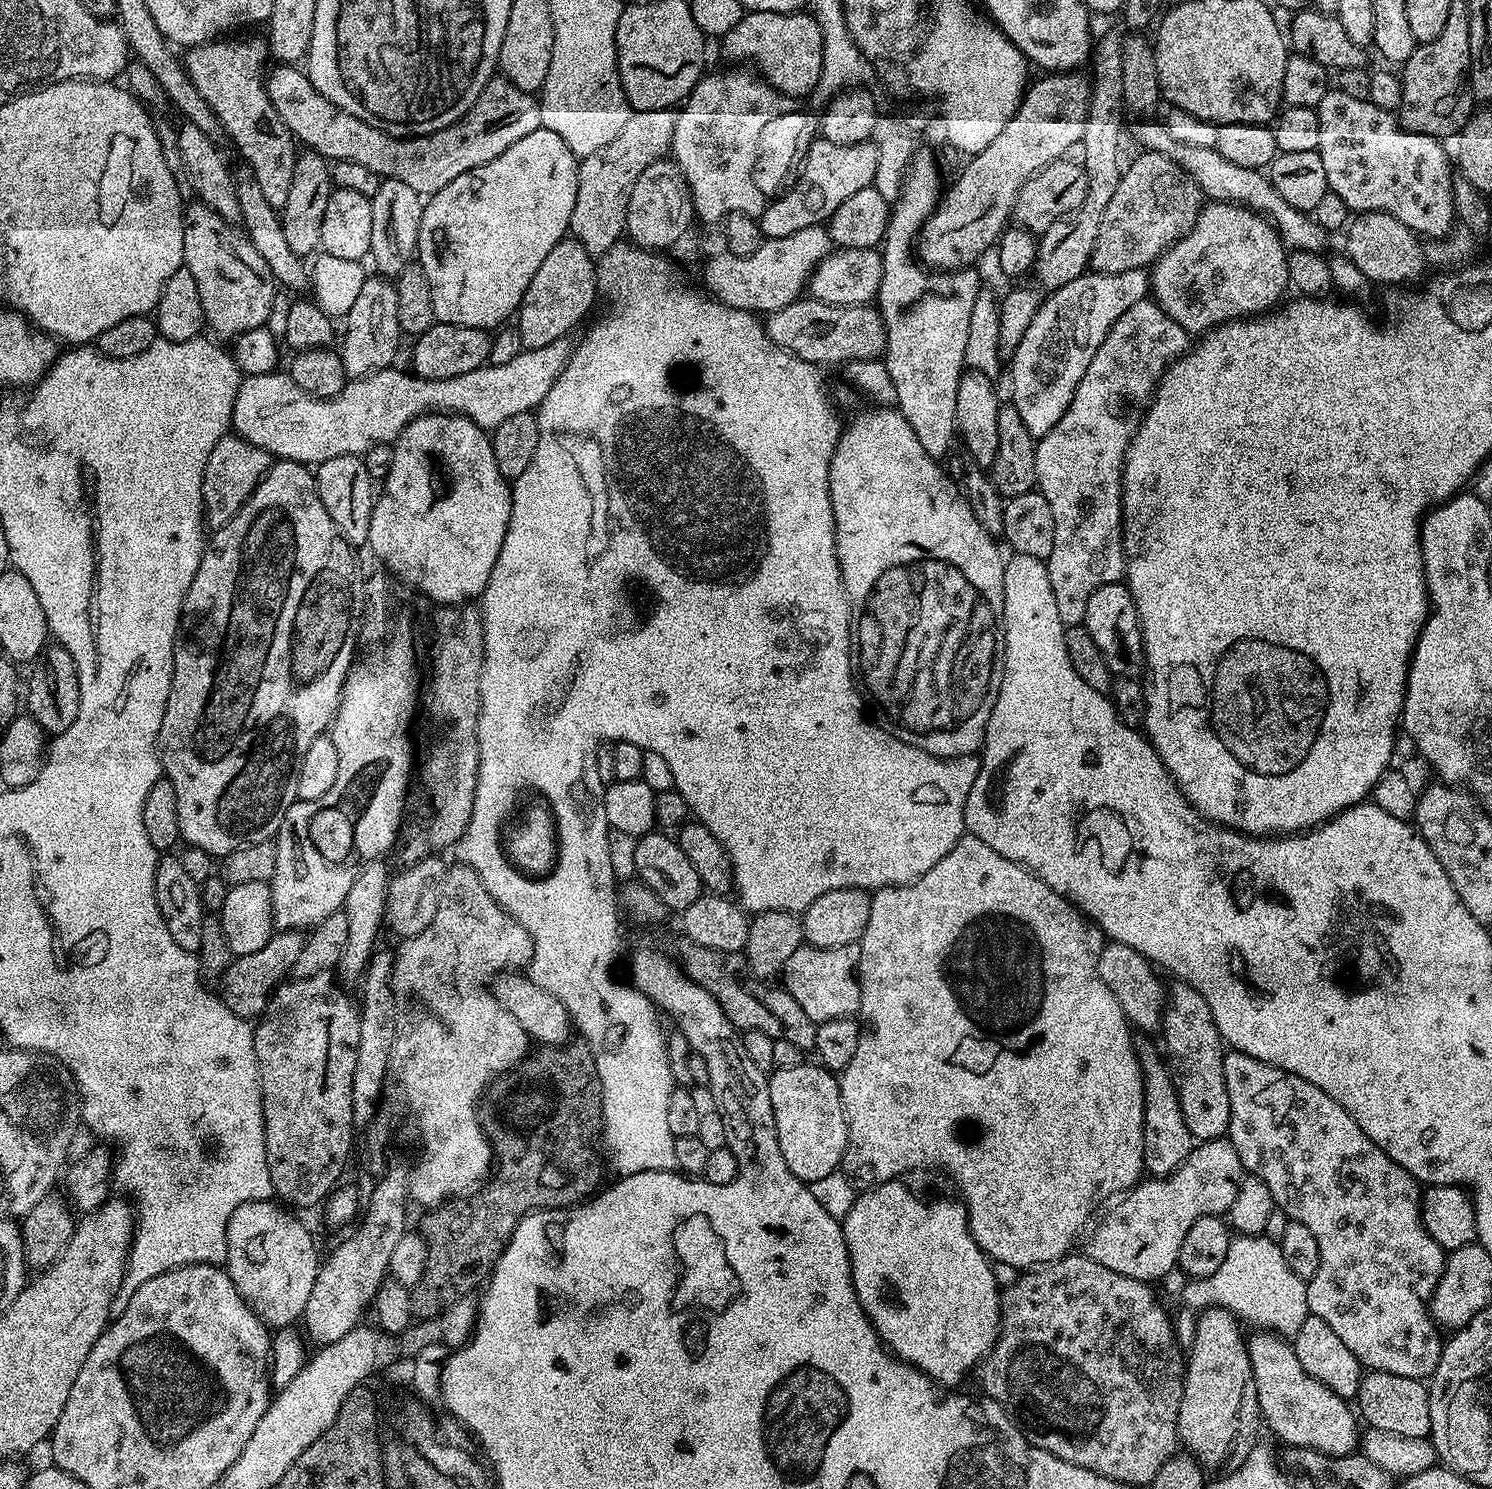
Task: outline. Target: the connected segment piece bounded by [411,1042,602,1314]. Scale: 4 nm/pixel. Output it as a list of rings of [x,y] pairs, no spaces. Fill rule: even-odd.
[[[572,1042],[567,1046],[537,1047],[516,1067],[501,1072],[484,1089],[478,1111],[480,1128],[492,1145],[498,1163],[490,1178],[485,1179],[471,1194],[449,1198],[425,1211],[428,1213],[418,1225],[418,1231],[428,1241],[426,1270],[422,1270],[422,1278],[411,1289],[412,1306],[417,1313],[436,1314],[449,1308],[455,1300],[465,1299],[471,1293],[468,1291],[475,1286],[480,1272],[491,1273],[518,1222],[529,1212],[541,1208],[570,1208],[589,1199],[601,1187],[602,1156],[599,1151],[596,1153],[592,1149],[588,1141],[598,1132],[600,1079],[594,1066],[594,1054],[587,1044]]]

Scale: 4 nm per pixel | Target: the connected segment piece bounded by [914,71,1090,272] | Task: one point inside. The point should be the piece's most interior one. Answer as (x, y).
(1049, 121)

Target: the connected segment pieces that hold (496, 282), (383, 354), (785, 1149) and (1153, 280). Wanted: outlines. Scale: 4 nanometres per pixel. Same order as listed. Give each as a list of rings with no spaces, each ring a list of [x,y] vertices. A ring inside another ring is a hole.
[[[541,126],[538,130],[534,130],[534,134],[526,134],[526,138],[518,138],[518,142],[514,142],[510,150],[502,150],[498,158],[490,158],[490,162],[482,166],[474,166],[474,170],[466,170],[466,174],[458,174],[458,178],[454,178],[450,186],[442,186],[442,190],[427,197],[422,214],[422,226],[418,230],[416,256],[420,269],[430,282],[430,298],[439,323],[492,330],[503,325],[507,321],[504,320],[507,316],[508,319],[515,317],[526,294],[526,286],[530,286],[530,278],[534,278],[538,266],[542,266],[542,261],[546,259],[546,254],[550,254],[550,250],[554,250],[554,246],[558,246],[558,242],[569,235],[570,214],[574,214],[574,198],[578,198],[579,173],[578,157],[572,153],[570,146],[566,146],[566,142],[562,142],[562,138],[554,134],[554,130],[546,130]]]
[[[376,274],[365,277],[361,292],[345,316],[344,323],[346,328],[340,353],[349,379],[360,379],[393,365],[402,333],[398,322],[397,292],[389,279]]]
[[[805,1062],[790,1070],[775,1069],[768,1076],[768,1089],[778,1146],[789,1170],[805,1182],[837,1171],[848,1141],[839,1079],[819,1063]]]
[[[1208,202],[1200,209],[1200,216],[1197,218],[1196,224],[1190,230],[1190,234],[1186,234],[1180,240],[1176,241],[1172,247],[1166,249],[1166,251],[1160,255],[1160,259],[1157,260],[1155,264],[1151,265],[1150,292],[1154,297],[1155,303],[1159,304],[1160,309],[1163,310],[1167,316],[1174,318],[1174,322],[1178,322],[1178,326],[1185,328],[1189,334],[1203,334],[1216,328],[1220,324],[1227,324],[1230,320],[1251,318],[1257,314],[1264,314],[1269,310],[1275,309],[1277,305],[1285,299],[1284,291],[1290,288],[1287,268],[1288,255],[1289,253],[1286,251],[1284,241],[1281,240],[1276,232],[1276,227],[1269,222],[1267,216],[1262,216],[1259,212],[1251,212],[1249,208],[1242,208],[1238,204]]]

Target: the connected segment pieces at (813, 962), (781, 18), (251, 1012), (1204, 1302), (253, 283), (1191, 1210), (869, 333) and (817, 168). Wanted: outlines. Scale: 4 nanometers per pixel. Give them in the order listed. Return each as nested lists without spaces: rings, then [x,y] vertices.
[[[805,942],[798,950],[794,950],[790,962],[786,962],[782,987],[794,996],[799,1006],[802,1006],[803,1013],[816,1025],[827,1020],[843,1020],[860,1010],[859,971],[859,944],[819,948]]]
[[[807,11],[748,12],[730,34],[722,37],[728,62],[749,60],[751,67],[782,94],[803,98],[813,95],[824,69],[824,35]]]
[[[276,930],[273,931],[270,942],[262,946],[262,950],[235,957],[219,981],[221,984],[220,988],[218,987],[218,995],[224,1005],[249,1022],[263,1016],[273,992],[293,975],[292,967],[298,954],[302,954],[305,939],[305,933],[300,930]]]
[[[1263,1234],[1258,1236],[1233,1235],[1226,1262],[1205,1280],[1189,1279],[1184,1288],[1184,1300],[1189,1309],[1225,1308],[1241,1321],[1256,1324],[1257,1329],[1275,1332],[1285,1338],[1298,1334],[1309,1316],[1307,1283],[1286,1266],[1279,1243]]]
[[[192,202],[184,210],[182,246],[183,267],[194,274],[198,298],[202,298],[204,323],[209,329],[213,328],[220,336],[235,338],[246,330],[262,328],[269,323],[278,283],[265,259],[239,227],[222,219],[210,206]]]
[[[1221,1138],[1218,1140],[1206,1140],[1197,1143],[1193,1147],[1192,1153],[1188,1155],[1188,1161],[1181,1167],[1175,1168],[1169,1176],[1163,1178],[1144,1178],[1137,1183],[1135,1188],[1127,1189],[1123,1193],[1121,1202],[1117,1208],[1112,1208],[1108,1212],[1108,1217],[1101,1222],[1096,1228],[1096,1233],[1088,1240],[1088,1248],[1086,1248],[1086,1255],[1094,1262],[1098,1262],[1102,1266],[1106,1266],[1110,1270],[1114,1270],[1114,1274],[1126,1274],[1135,1280],[1143,1280],[1145,1282],[1157,1282],[1164,1275],[1167,1274],[1171,1268],[1175,1269],[1180,1263],[1180,1251],[1182,1250],[1182,1242],[1186,1238],[1186,1233],[1190,1231],[1190,1226],[1194,1226],[1194,1222],[1198,1222],[1198,1218],[1203,1216],[1218,1216],[1223,1217],[1230,1210],[1230,1206],[1234,1206],[1234,1198],[1238,1198],[1238,1188],[1246,1175],[1244,1164],[1240,1161],[1240,1152],[1231,1144],[1231,1139]]]
[[[801,298],[790,306],[782,306],[782,310],[767,313],[766,329],[770,342],[790,355],[802,358],[807,364],[817,366],[844,366],[853,360],[879,361],[886,346],[884,322],[879,311],[868,304],[834,306],[821,300]]]
[[[823,138],[813,139],[802,157],[802,163],[787,189],[792,199],[788,216],[800,226],[816,226],[826,222],[858,190],[873,187],[878,170],[879,143],[867,140],[854,146],[836,146]]]

